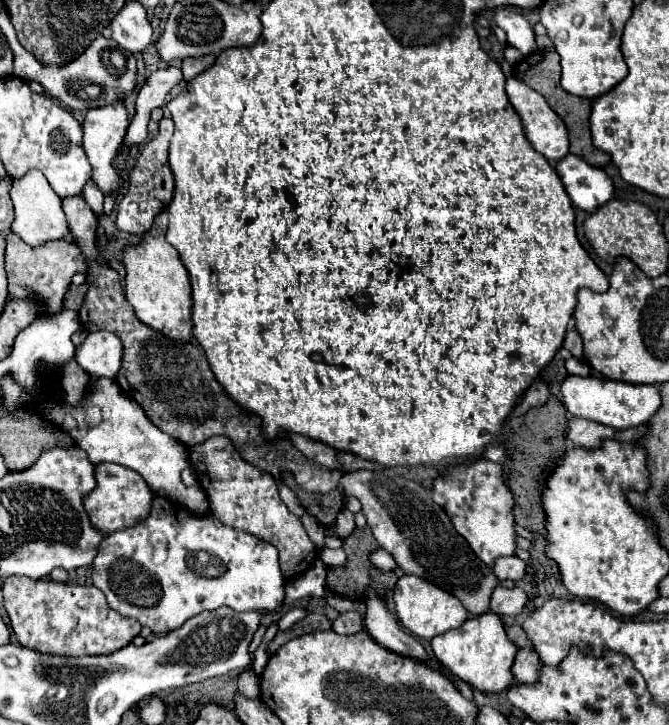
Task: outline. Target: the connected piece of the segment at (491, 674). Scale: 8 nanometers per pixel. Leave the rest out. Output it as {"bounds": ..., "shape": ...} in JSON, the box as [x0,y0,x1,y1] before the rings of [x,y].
{"bounds":[431,614,517,692],"shape":[[[481,614],[477,618],[465,620],[459,628],[439,634],[431,640],[435,658],[451,670],[457,678],[481,692],[501,692],[513,684],[511,666],[517,654],[517,646],[507,638],[503,622],[497,614]]]}

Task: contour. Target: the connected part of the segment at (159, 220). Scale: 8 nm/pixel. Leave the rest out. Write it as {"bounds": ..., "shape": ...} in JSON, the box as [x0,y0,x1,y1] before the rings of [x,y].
{"bounds":[123,210,193,342],"shape":[[[161,210],[155,216],[153,226],[145,232],[141,244],[123,250],[123,264],[127,270],[125,298],[129,300],[137,318],[143,324],[177,342],[189,342],[193,338],[191,284],[187,268],[179,260],[177,250],[173,250],[173,246],[165,240],[165,230],[167,230],[167,210]]]}

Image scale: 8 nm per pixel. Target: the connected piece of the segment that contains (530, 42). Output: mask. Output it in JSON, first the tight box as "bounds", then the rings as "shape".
{"bounds":[495,8,537,56],"shape":[[[499,8],[495,14],[495,22],[497,22],[497,26],[501,26],[507,32],[507,42],[513,48],[517,48],[523,56],[537,52],[535,32],[525,16],[521,16],[509,8]]]}

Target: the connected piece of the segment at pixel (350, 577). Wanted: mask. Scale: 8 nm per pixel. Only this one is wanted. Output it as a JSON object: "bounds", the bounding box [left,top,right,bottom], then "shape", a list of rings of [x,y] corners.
{"bounds":[327,526,397,600],"shape":[[[365,526],[365,528],[355,528],[351,536],[343,538],[343,550],[345,550],[345,554],[347,554],[345,566],[331,566],[331,568],[327,568],[327,588],[333,590],[333,592],[339,594],[339,596],[349,598],[349,600],[363,600],[367,586],[373,586],[373,588],[379,592],[379,596],[385,596],[385,594],[395,586],[397,576],[395,576],[395,572],[381,572],[381,570],[377,570],[377,568],[371,564],[371,554],[373,554],[375,550],[379,550],[379,548],[381,548],[381,546],[379,546],[379,542],[375,540],[375,536],[371,534],[369,526]]]}

